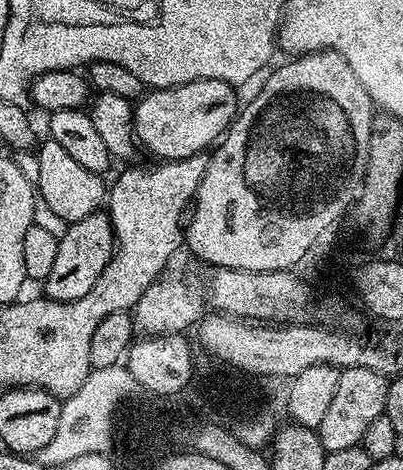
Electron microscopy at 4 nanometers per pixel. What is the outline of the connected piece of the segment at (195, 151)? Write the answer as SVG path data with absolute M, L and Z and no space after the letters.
M197 79L171 89L144 92L133 105L136 142L160 162L198 157L207 144L218 142L235 120L235 93L236 86L221 79Z

